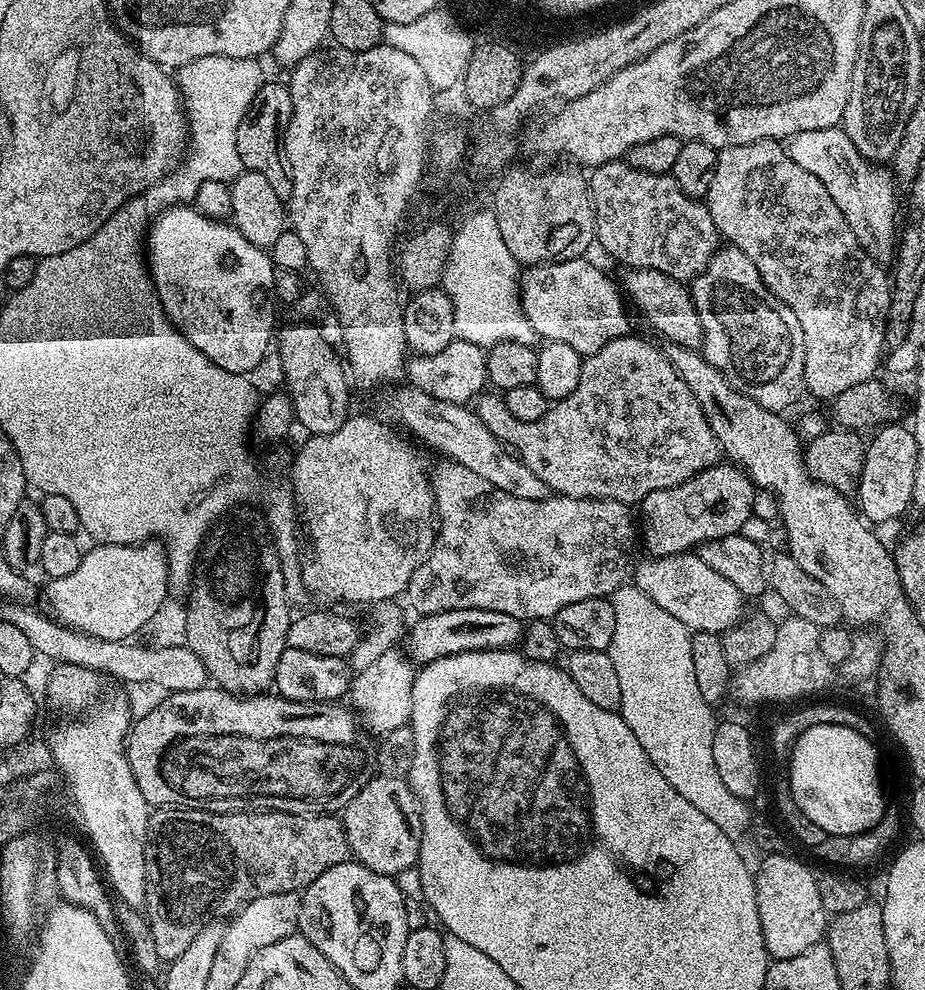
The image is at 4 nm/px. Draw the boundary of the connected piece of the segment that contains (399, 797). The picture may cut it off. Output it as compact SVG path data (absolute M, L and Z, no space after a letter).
M380 774L373 775L371 780L354 794L354 798L342 810L342 823L351 859L355 863L374 870L374 874L396 877L407 868L417 867L420 859L420 814L412 787L405 777L384 778Z

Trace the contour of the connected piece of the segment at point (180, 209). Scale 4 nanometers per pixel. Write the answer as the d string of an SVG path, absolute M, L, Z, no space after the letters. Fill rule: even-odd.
M177 206L165 208L153 219L146 237L146 259L148 275L152 277L156 297L164 307L164 315L185 336L190 346L202 350L202 354L206 354L214 366L222 366L222 370L252 374L263 362L277 327L278 304L272 291L276 268L271 255L254 246L254 242L246 242L231 223L211 220L194 206Z

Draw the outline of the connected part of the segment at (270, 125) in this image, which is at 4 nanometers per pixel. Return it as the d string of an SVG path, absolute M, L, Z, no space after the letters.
M266 82L254 94L254 102L250 110L242 118L238 126L238 158L242 158L245 169L262 174L274 186L278 198L287 201L292 194L292 177L286 167L282 155L282 130L288 127L292 117L292 99L287 83L272 84Z

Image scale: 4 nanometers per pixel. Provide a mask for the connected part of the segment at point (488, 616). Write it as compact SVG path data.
M463 608L462 610L446 610L438 614L420 616L417 624L407 629L406 655L409 660L423 666L450 654L477 652L478 650L515 649L521 643L525 625L510 614L502 614L498 610L478 610Z

